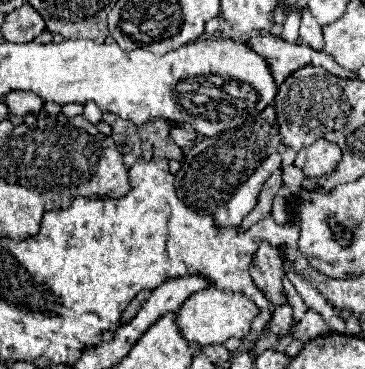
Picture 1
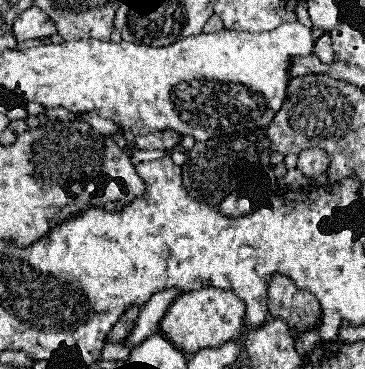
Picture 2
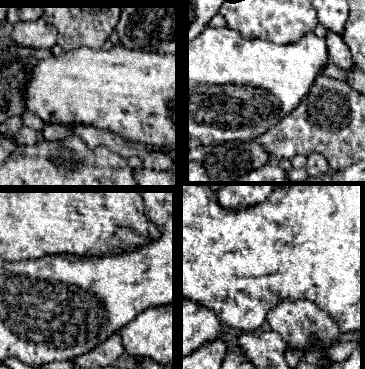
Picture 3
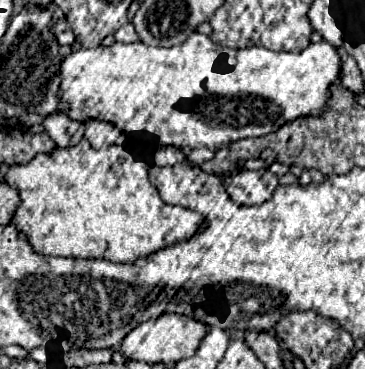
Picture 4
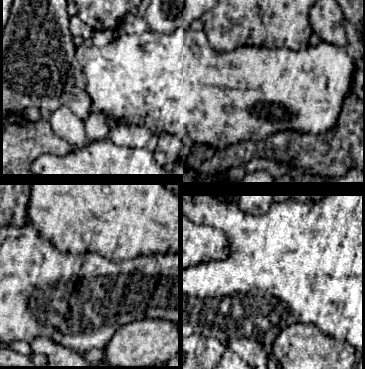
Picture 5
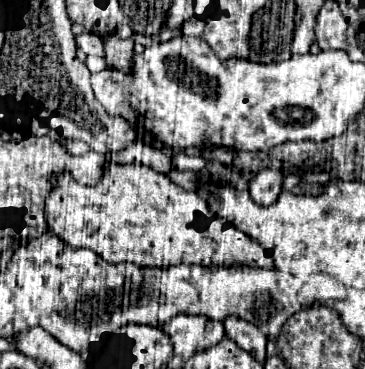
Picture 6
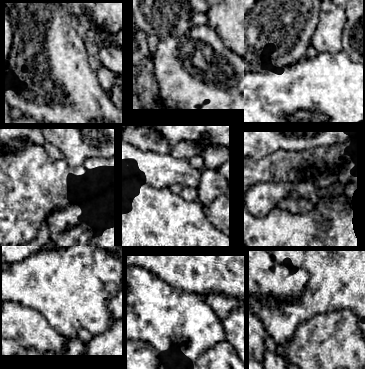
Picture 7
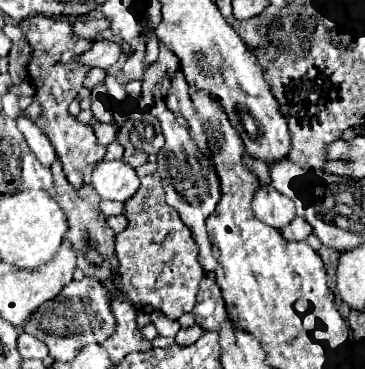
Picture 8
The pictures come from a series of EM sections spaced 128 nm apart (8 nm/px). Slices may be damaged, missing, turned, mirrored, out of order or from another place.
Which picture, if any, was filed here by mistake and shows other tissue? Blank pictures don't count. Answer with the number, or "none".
8

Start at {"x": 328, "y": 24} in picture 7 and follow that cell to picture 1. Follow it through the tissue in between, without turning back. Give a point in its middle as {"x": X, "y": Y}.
{"x": 328, "y": 0}

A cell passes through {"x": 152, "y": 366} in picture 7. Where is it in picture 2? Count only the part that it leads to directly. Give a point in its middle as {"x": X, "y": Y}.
{"x": 207, "y": 319}

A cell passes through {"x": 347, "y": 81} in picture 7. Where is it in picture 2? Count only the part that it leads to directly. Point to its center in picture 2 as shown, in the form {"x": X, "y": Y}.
{"x": 208, "y": 86}

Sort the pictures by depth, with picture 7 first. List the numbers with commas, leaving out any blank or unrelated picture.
7, 6, 5, 4, 3, 2, 1

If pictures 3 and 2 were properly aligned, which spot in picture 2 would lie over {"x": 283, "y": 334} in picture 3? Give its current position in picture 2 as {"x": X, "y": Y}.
{"x": 289, "y": 333}

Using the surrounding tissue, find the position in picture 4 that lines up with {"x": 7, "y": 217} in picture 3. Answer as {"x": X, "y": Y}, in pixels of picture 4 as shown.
{"x": 18, "y": 209}

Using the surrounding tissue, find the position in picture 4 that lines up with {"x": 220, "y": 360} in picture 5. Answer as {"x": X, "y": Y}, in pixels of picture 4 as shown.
{"x": 224, "y": 349}

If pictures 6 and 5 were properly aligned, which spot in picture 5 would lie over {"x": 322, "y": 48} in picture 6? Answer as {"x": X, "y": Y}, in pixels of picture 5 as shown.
{"x": 320, "y": 45}

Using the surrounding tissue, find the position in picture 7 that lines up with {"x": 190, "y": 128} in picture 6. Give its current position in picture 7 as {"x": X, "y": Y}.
{"x": 175, "y": 131}

